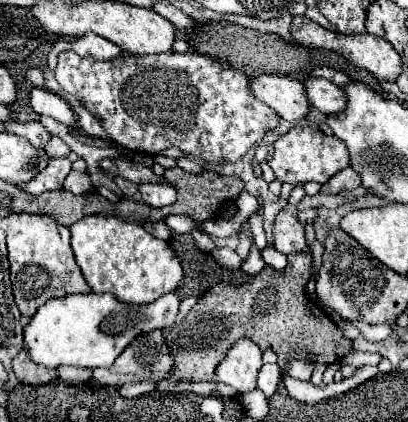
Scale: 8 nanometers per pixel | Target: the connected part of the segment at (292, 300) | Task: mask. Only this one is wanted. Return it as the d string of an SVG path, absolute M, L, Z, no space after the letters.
M173 233L169 245L181 259L185 271L175 295L185 299L191 295L199 297L203 291L205 293L181 321L165 331L165 341L169 343L175 359L173 371L165 377L167 381L213 381L217 363L227 355L229 347L243 337L253 339L263 351L275 351L285 375L289 363L295 359L331 365L351 353L351 339L345 339L329 315L305 293L305 283L311 279L309 251L289 255L289 263L279 275L275 269L263 269L247 283L237 285L237 273L219 267L209 253L199 251L191 235Z

